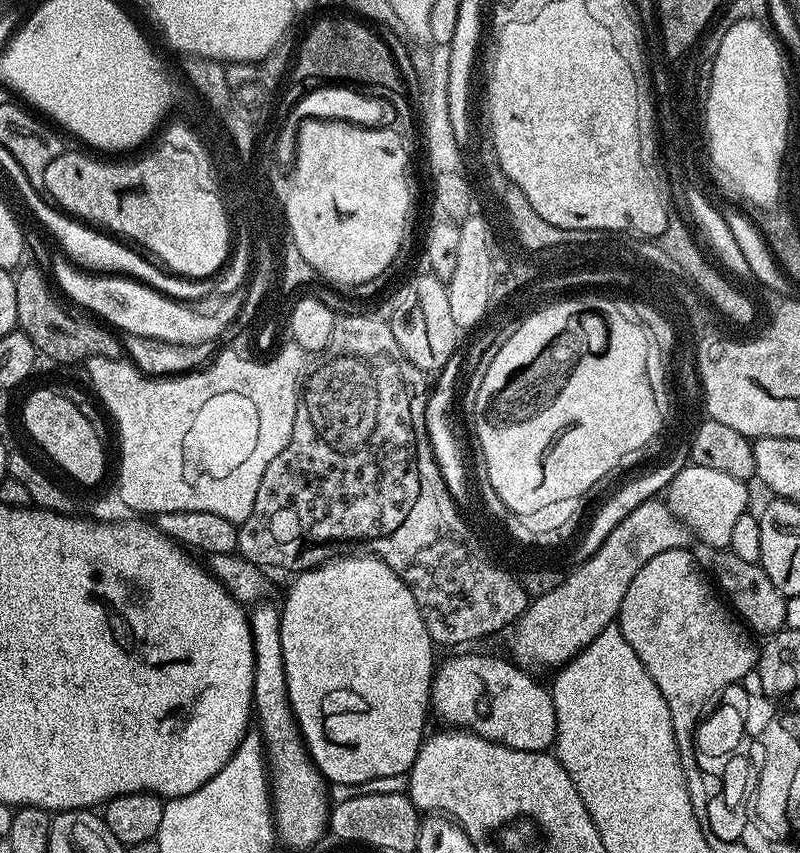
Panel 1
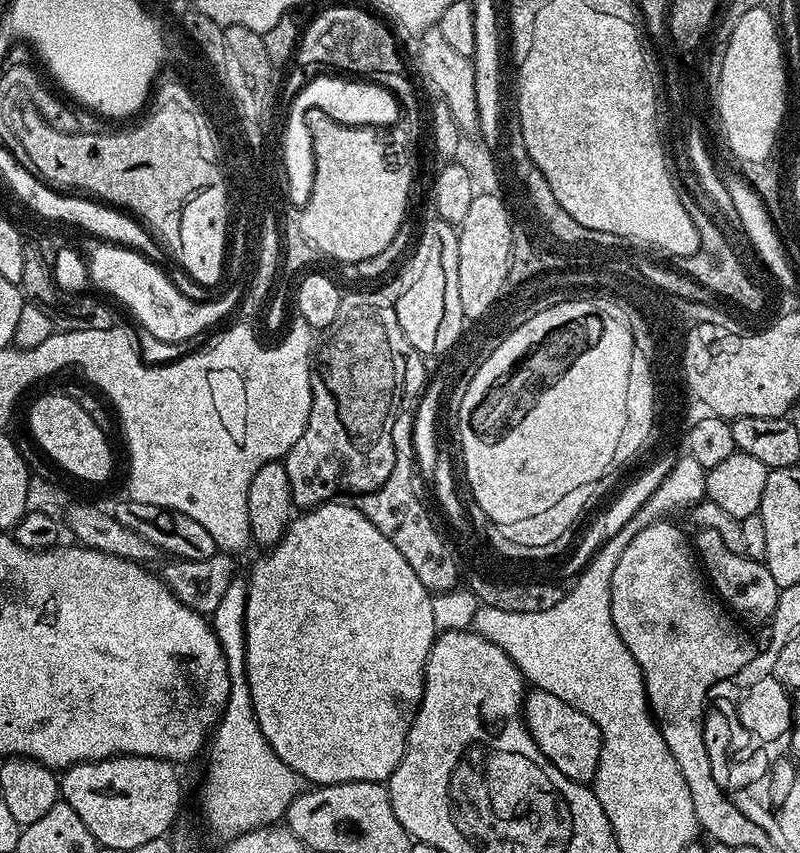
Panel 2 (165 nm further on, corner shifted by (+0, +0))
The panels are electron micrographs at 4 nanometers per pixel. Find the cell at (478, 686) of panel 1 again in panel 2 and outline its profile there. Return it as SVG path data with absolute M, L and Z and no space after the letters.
M533 687L522 701L522 715L538 750L542 750L544 757L558 766L566 778L579 784L595 781L600 757L600 731L594 722L590 722L590 718L586 718L586 714L582 714L582 710L574 710L570 702L562 702L562 698Z

